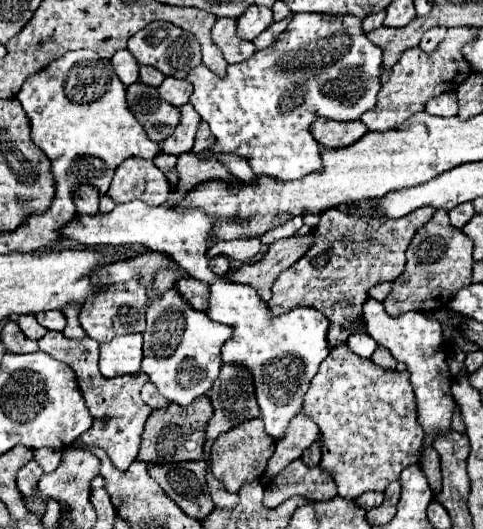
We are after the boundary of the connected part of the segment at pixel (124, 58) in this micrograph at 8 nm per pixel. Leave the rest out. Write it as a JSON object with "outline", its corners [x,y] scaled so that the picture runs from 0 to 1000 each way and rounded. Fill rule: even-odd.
{"outline":[[[244,95],[228,117],[232,117],[232,125],[257,163],[286,155],[286,129],[290,125],[286,125],[282,110],[269,102],[269,95]]]}

